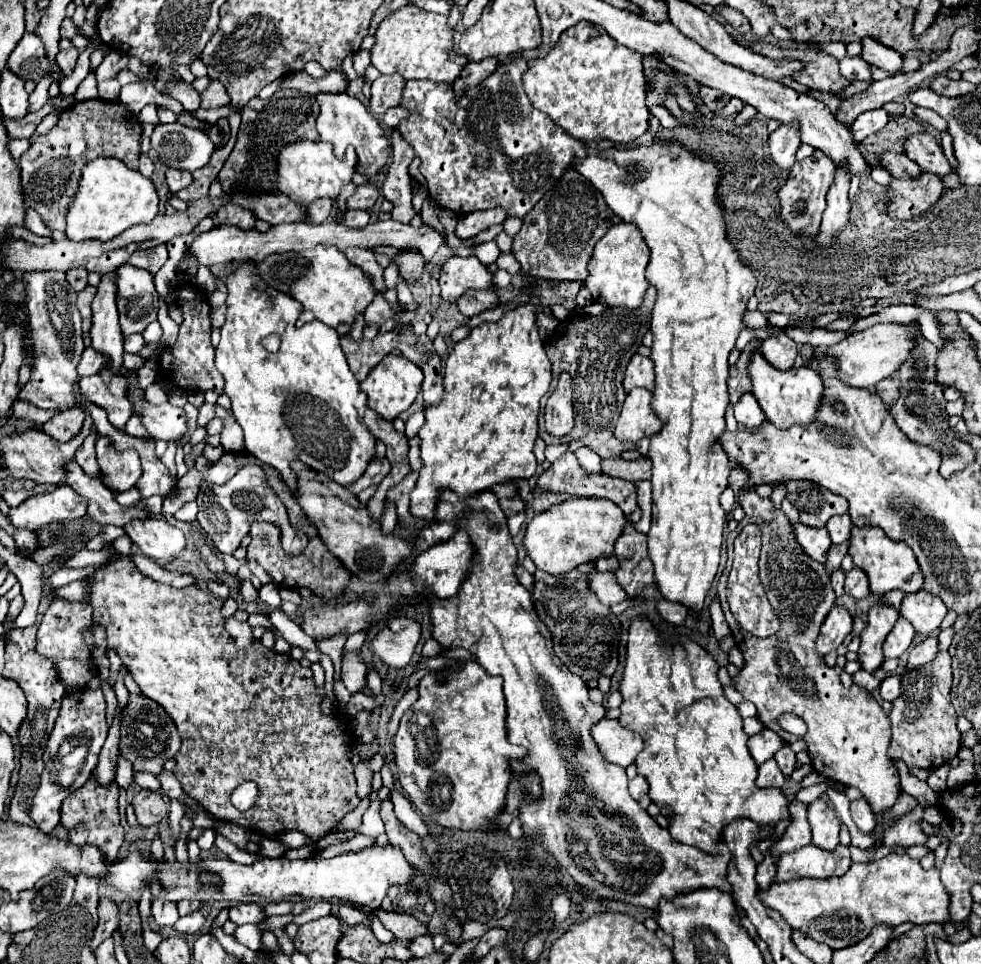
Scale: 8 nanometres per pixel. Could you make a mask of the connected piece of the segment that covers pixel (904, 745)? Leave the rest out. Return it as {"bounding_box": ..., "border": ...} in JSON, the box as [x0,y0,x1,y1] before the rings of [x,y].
{"bounding_box":[890,651,960,769],"border":[[[946,651],[938,653],[930,665],[922,665],[922,669],[912,669],[902,677],[902,695],[892,703],[890,723],[892,723],[892,743],[890,757],[902,759],[906,767],[922,767],[936,769],[942,763],[954,759],[960,751],[960,731],[956,727],[958,715],[950,701],[952,689],[952,669],[950,655]]]}

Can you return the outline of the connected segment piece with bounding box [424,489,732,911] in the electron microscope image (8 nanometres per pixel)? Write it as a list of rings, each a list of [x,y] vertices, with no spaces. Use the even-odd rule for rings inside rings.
[[[442,489],[442,501],[438,501],[438,513],[434,523],[454,521],[456,529],[466,529],[474,545],[472,569],[460,585],[460,591],[450,599],[438,599],[424,591],[426,601],[430,603],[432,617],[432,637],[444,647],[454,649],[462,647],[470,651],[476,661],[490,673],[504,679],[506,695],[506,729],[508,741],[526,747],[526,757],[522,761],[510,761],[514,777],[524,777],[524,773],[538,773],[542,785],[542,799],[534,799],[530,793],[524,793],[520,803],[518,819],[522,821],[524,839],[540,841],[544,851],[552,855],[570,877],[596,891],[600,897],[640,905],[656,911],[660,899],[674,899],[682,893],[696,889],[722,889],[732,893],[730,883],[726,881],[730,849],[720,841],[720,851],[716,855],[704,853],[690,845],[682,845],[670,837],[666,827],[660,827],[646,809],[640,807],[628,793],[628,777],[624,767],[614,765],[602,757],[596,741],[590,735],[590,727],[598,723],[606,709],[588,699],[586,683],[572,671],[564,671],[560,659],[556,657],[554,643],[546,625],[534,613],[534,603],[530,593],[520,585],[514,569],[518,565],[518,553],[512,543],[512,535],[506,525],[506,515],[498,505],[498,497],[492,491],[480,493],[478,497],[458,497],[450,489]]]

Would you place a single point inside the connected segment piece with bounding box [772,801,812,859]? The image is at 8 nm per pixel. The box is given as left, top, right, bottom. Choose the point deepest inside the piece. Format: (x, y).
(797, 835)

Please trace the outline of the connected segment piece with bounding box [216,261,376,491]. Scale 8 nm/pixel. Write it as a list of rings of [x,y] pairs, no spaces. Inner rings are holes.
[[[244,261],[234,273],[226,279],[228,299],[226,299],[226,323],[222,327],[222,339],[216,347],[216,369],[222,373],[226,387],[224,393],[232,401],[232,413],[238,425],[244,429],[244,445],[250,455],[260,459],[266,465],[272,465],[282,475],[284,483],[294,491],[296,475],[290,469],[294,459],[304,461],[308,467],[326,473],[340,485],[350,485],[356,481],[366,465],[374,457],[374,435],[362,423],[366,409],[366,393],[362,393],[360,383],[348,369],[346,357],[340,349],[340,335],[336,329],[320,321],[313,321],[296,328],[298,313],[302,305],[286,293],[274,293],[266,289],[258,277],[254,261]],[[276,333],[280,337],[278,353],[268,353],[262,345],[262,339]]]

